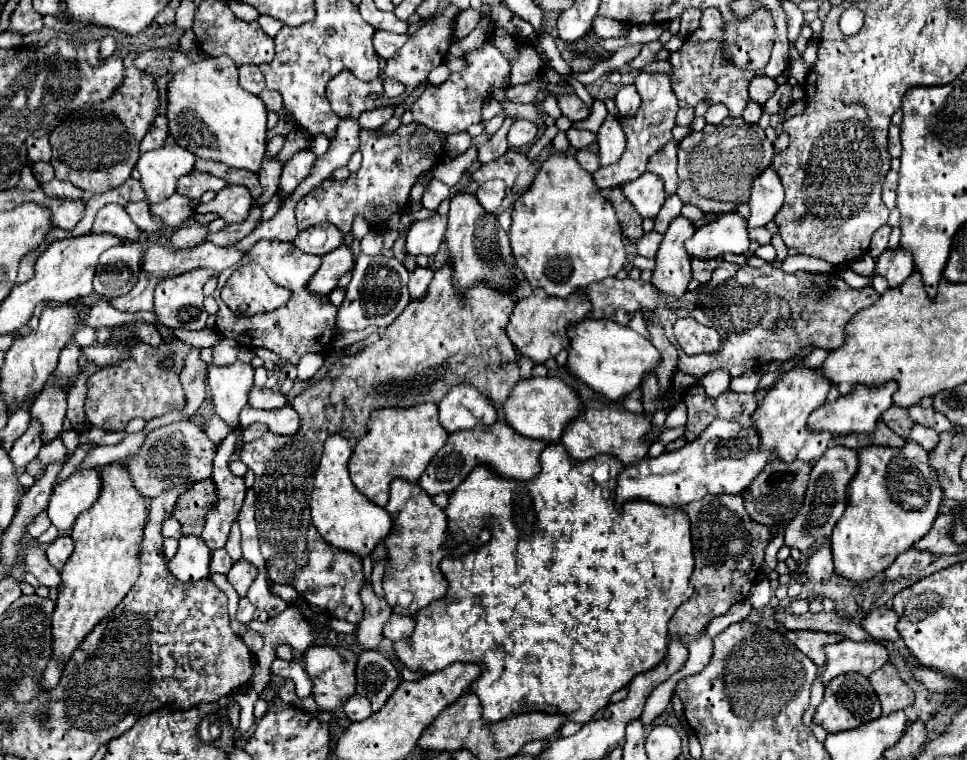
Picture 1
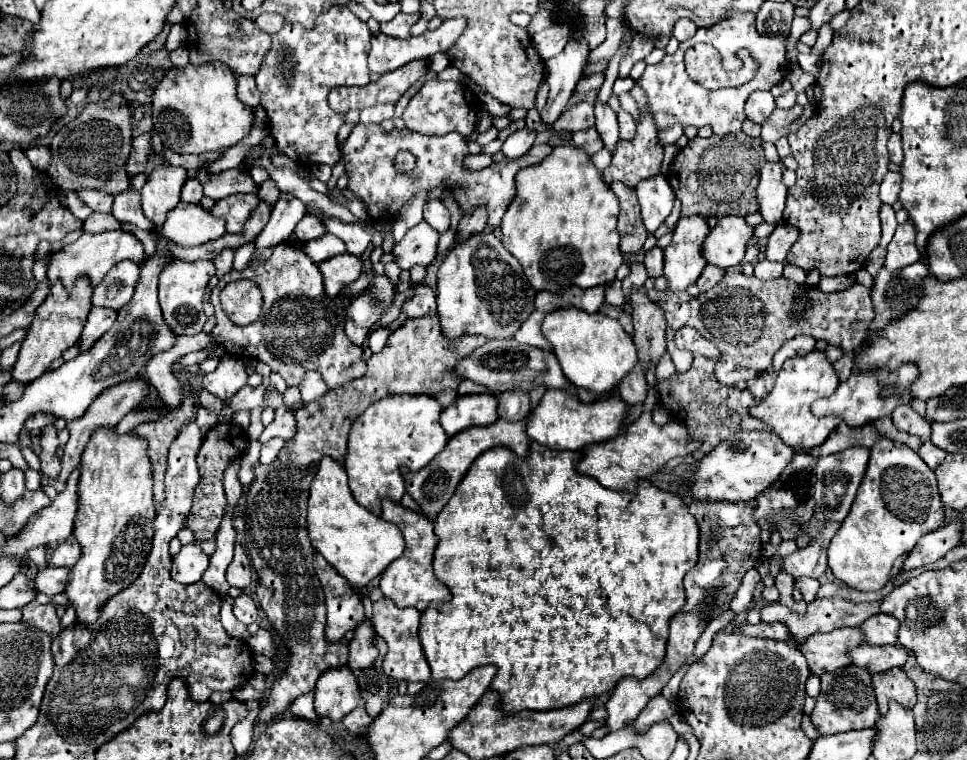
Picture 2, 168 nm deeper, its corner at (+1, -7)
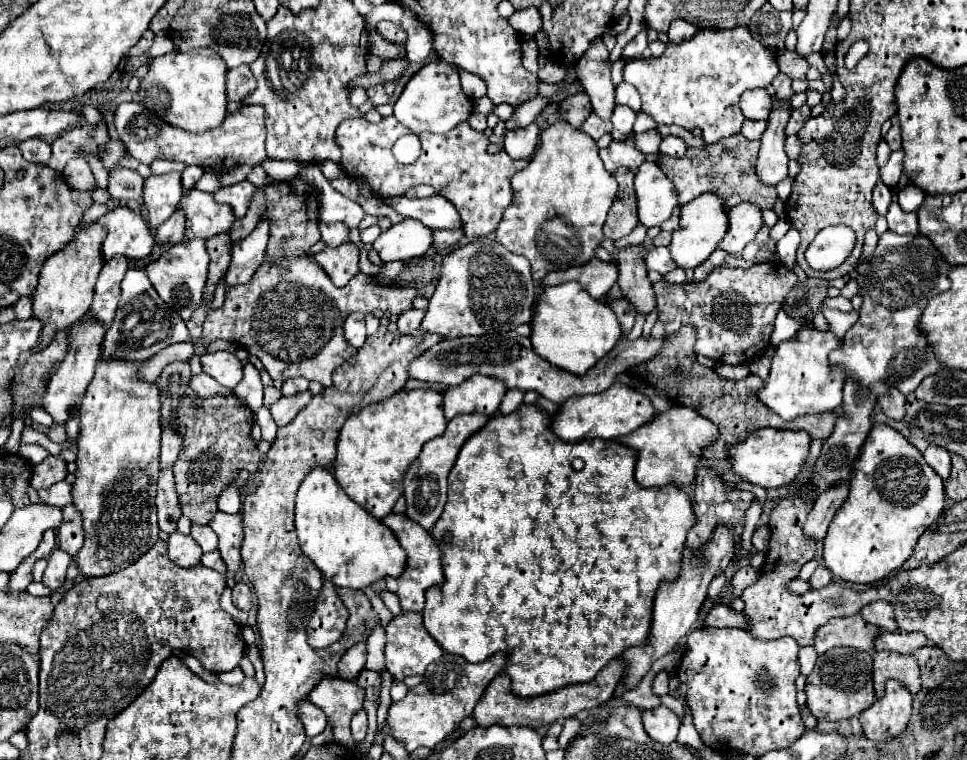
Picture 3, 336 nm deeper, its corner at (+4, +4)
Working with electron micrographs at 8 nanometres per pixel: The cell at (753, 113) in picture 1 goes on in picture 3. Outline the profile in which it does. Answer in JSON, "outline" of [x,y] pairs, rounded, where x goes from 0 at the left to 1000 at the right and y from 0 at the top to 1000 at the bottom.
{"outline":[[[771,158],[769,166],[767,166],[767,179],[776,182],[776,184],[786,184],[790,171],[792,171],[790,158]]]}

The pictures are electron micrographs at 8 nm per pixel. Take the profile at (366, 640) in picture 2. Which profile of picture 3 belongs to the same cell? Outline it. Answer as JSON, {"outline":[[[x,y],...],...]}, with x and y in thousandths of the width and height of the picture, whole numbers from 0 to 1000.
{"outline":[[[372,845],[368,850],[364,850],[350,871],[350,892],[356,895],[366,895],[374,879],[378,874],[378,847]]]}

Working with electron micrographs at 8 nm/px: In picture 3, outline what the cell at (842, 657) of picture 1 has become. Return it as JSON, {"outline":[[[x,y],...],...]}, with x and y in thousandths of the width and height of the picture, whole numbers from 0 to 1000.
{"outline":[[[912,832],[904,842],[904,858],[918,855],[929,861],[943,861],[947,853],[953,853],[960,847],[960,839],[951,832]]]}

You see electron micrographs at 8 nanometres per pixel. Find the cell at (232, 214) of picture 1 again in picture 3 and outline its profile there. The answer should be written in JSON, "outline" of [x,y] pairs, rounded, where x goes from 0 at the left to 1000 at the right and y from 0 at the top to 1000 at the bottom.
{"outline":[[[252,237],[252,239],[240,242],[240,245],[230,245],[221,255],[221,263],[228,266],[228,268],[240,271],[244,287],[252,287],[254,276],[259,274],[259,266],[261,266],[263,253],[265,253],[265,245],[261,239],[256,239],[256,237]]]}

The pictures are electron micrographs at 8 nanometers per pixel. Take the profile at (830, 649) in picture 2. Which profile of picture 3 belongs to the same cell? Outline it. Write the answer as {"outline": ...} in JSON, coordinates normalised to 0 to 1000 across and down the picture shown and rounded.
{"outline":[[[889,808],[875,811],[875,813],[860,813],[854,824],[844,832],[844,858],[852,861],[865,850],[879,850],[885,855],[900,855],[902,845],[910,834],[906,824],[898,824]]]}

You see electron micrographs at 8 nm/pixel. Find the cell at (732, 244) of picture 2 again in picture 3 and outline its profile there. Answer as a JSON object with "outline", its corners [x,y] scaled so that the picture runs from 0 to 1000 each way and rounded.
{"outline":[[[767,266],[767,268],[755,274],[753,292],[755,292],[755,300],[753,300],[749,316],[745,318],[745,326],[757,337],[767,332],[769,324],[774,318],[778,318],[782,313],[782,308],[786,305],[786,300],[790,297],[788,276],[776,266]]]}

